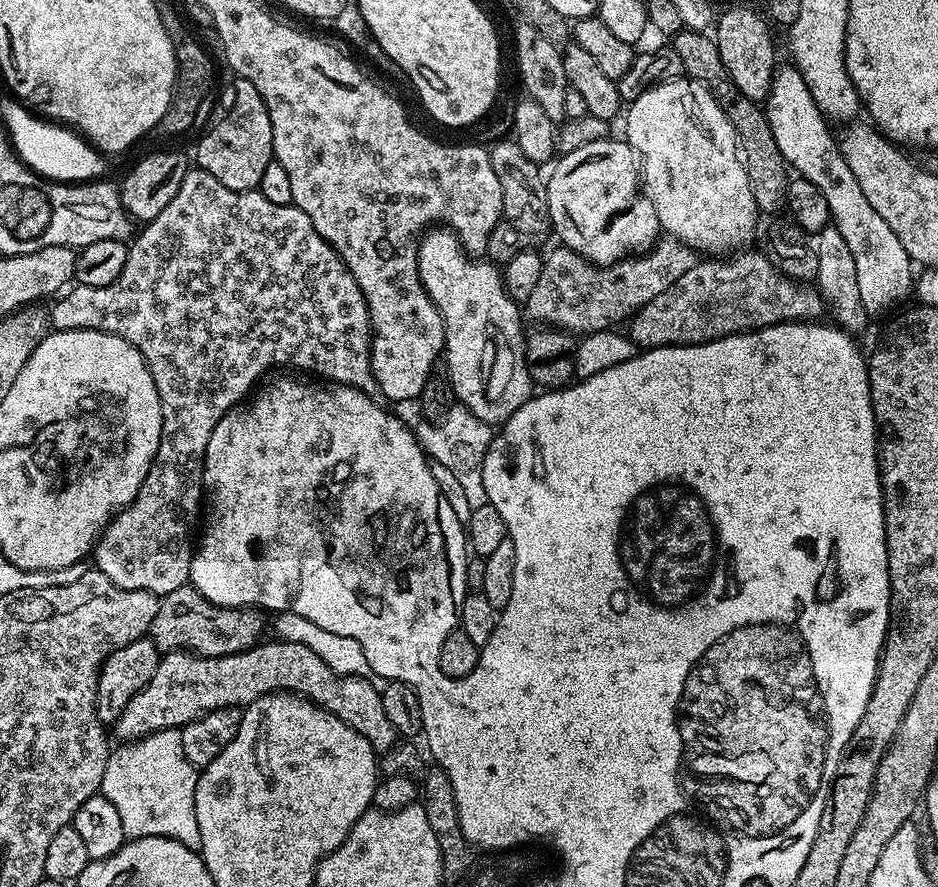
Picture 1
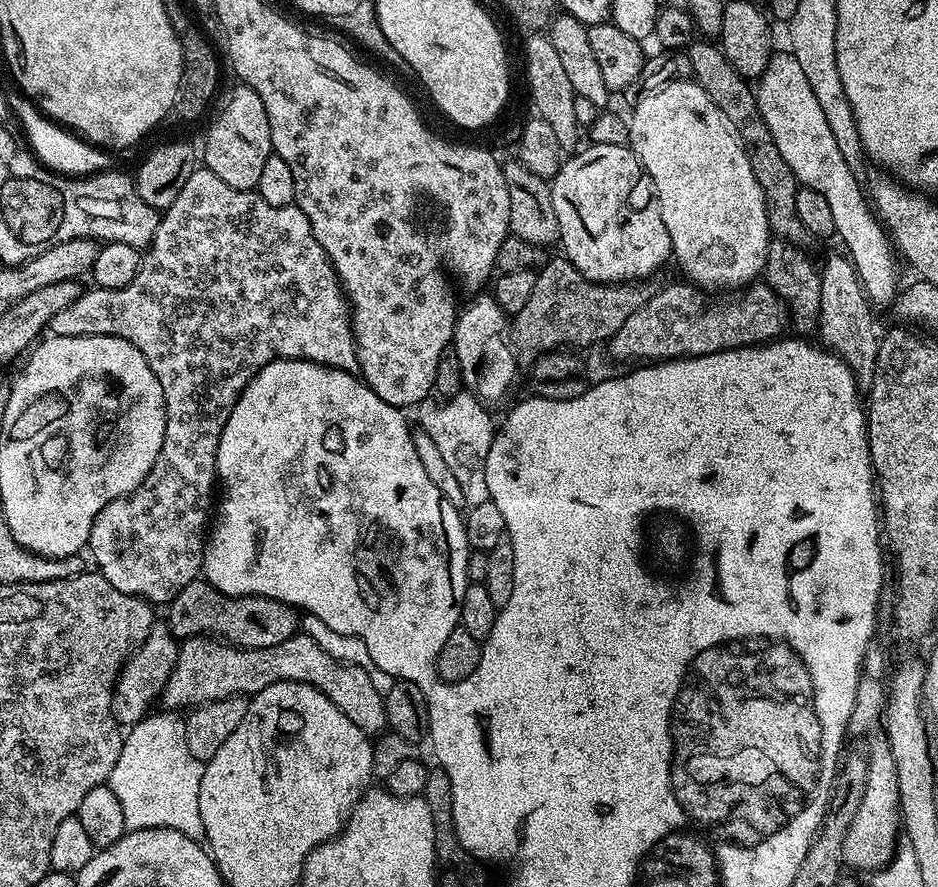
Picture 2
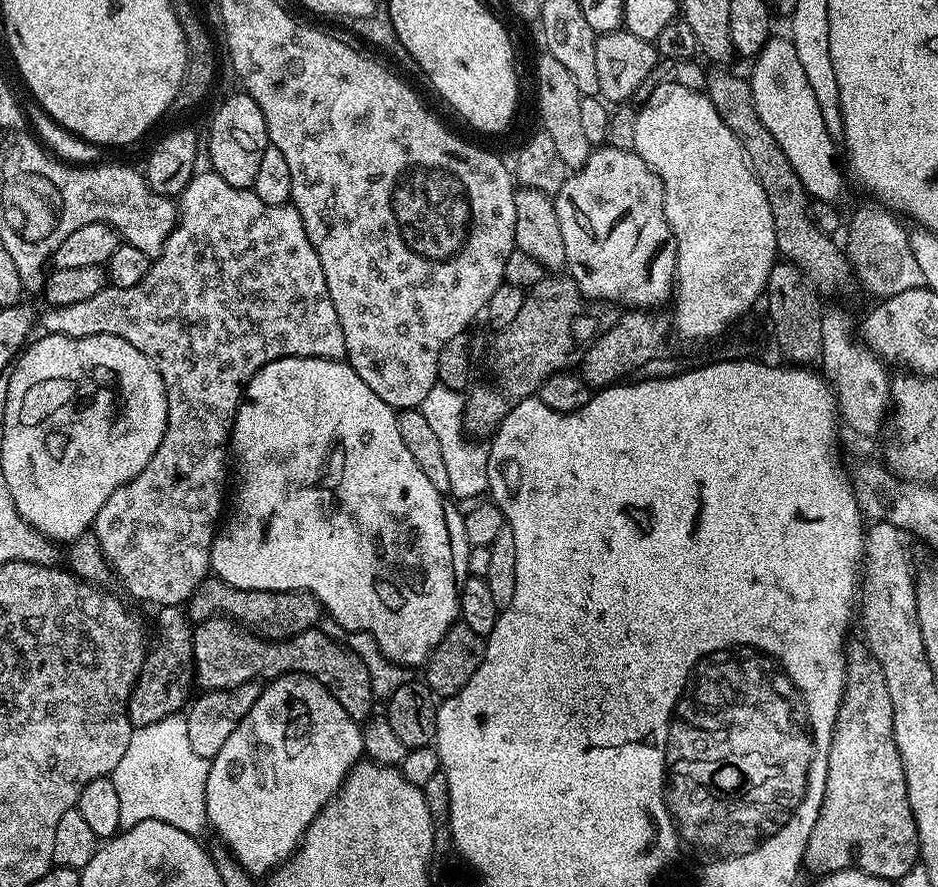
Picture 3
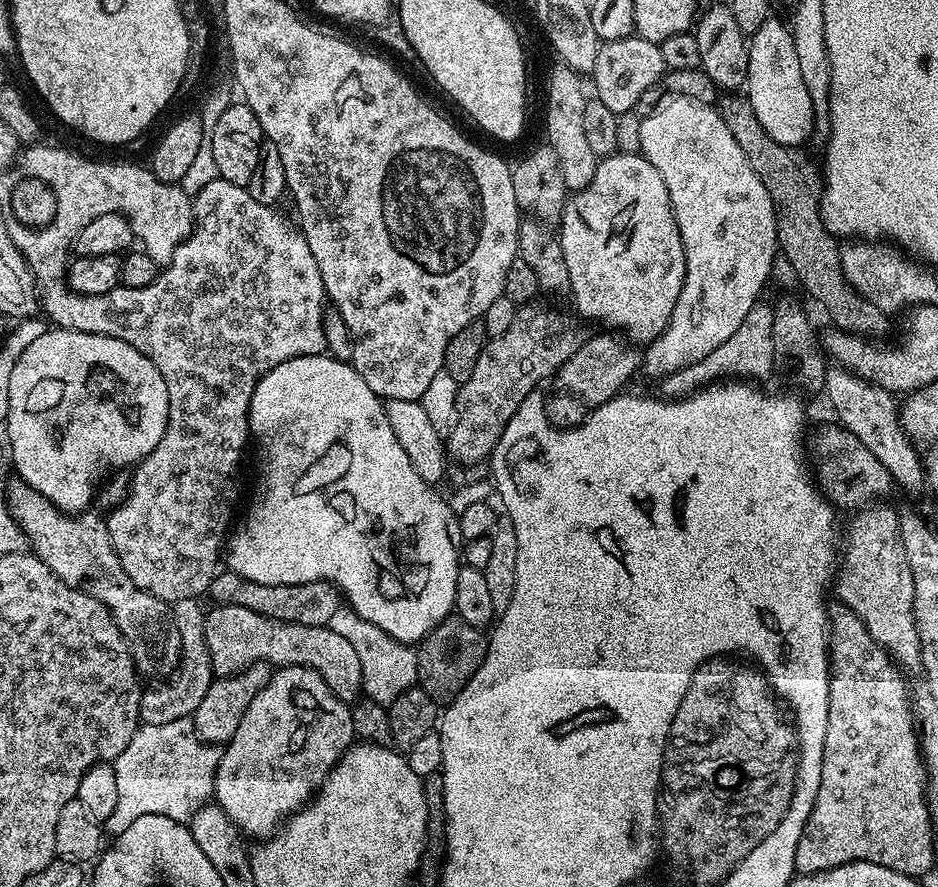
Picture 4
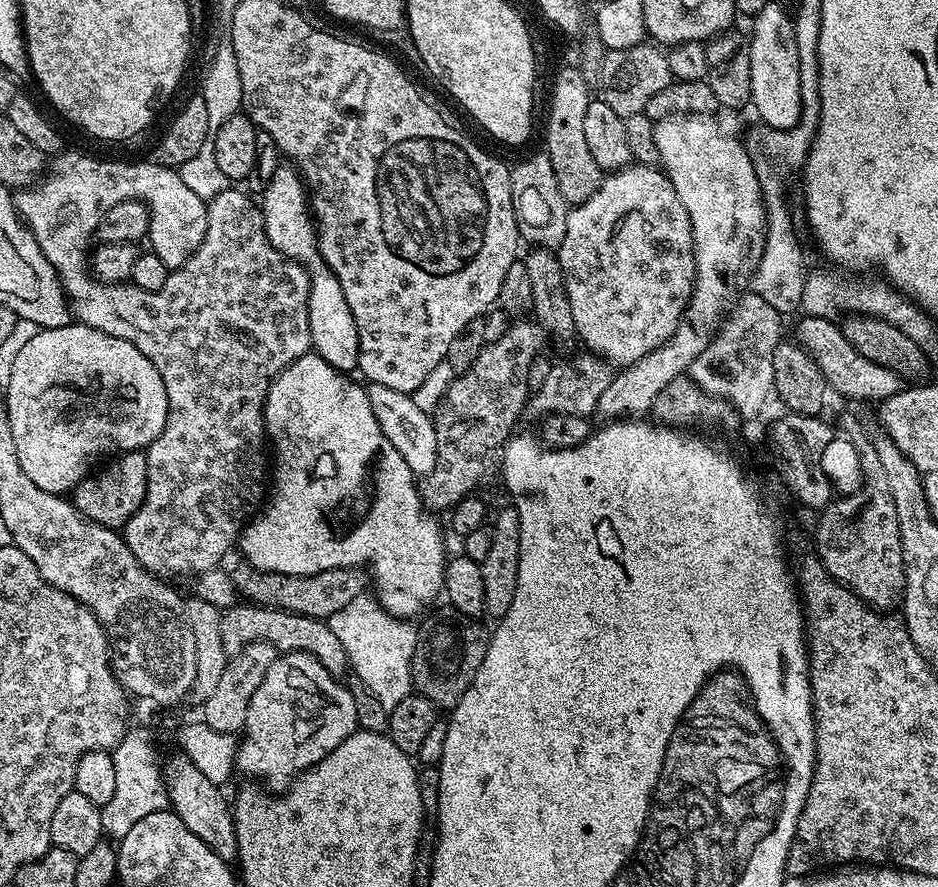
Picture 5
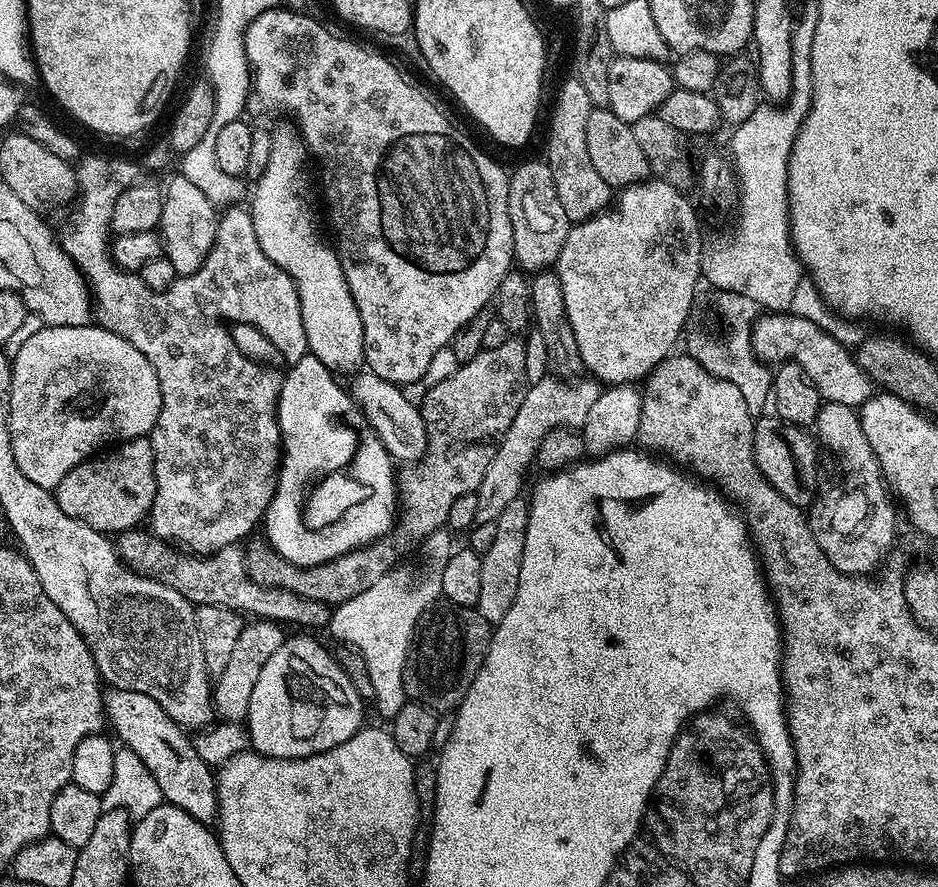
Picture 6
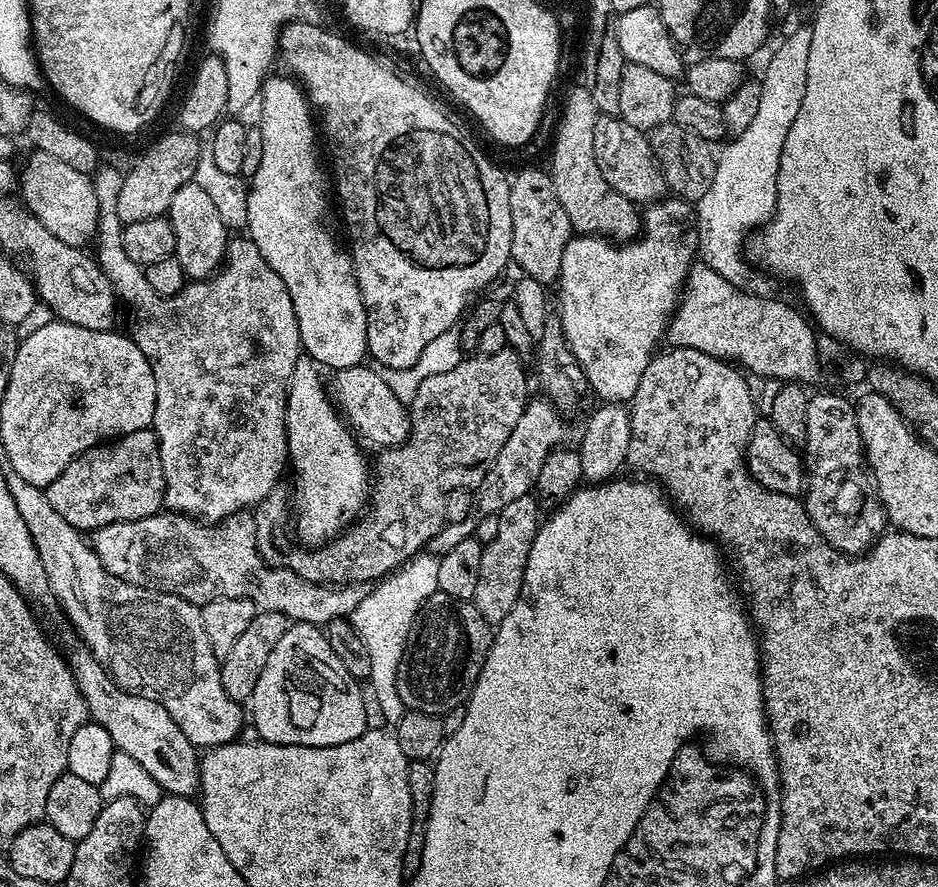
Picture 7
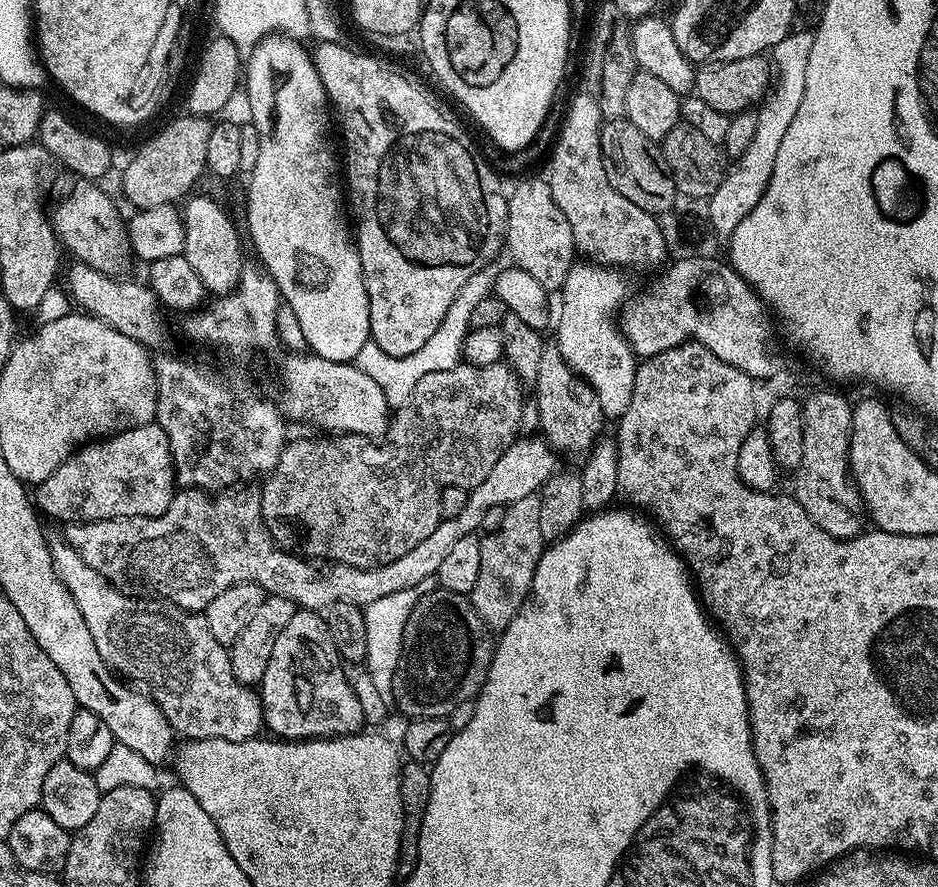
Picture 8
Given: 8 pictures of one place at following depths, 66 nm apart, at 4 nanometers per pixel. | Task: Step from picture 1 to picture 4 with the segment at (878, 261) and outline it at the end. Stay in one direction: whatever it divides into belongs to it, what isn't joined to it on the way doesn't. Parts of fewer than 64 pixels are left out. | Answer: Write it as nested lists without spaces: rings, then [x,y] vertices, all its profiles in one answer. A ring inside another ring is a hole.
[[[769,18],[762,22],[762,26],[751,33],[748,41],[748,83],[746,95],[750,106],[754,106],[754,114],[758,114],[758,122],[762,122],[762,130],[774,138],[774,142],[786,148],[795,149],[808,135],[814,132],[814,117],[810,90],[806,90],[806,82],[802,82],[802,69],[798,62],[798,53],[794,47],[791,27],[776,18]]]

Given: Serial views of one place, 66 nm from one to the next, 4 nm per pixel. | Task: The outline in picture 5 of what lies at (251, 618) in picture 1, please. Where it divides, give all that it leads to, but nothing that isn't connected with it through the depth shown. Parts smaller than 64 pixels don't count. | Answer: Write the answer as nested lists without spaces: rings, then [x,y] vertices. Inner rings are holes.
[[[239,562],[230,568],[233,586],[245,601],[257,606],[280,608],[284,612],[293,612],[303,616],[313,616],[324,620],[338,614],[342,606],[354,602],[354,598],[365,595],[364,576],[359,567],[331,568],[322,570],[313,576],[287,576],[277,572],[263,572],[247,562]]]

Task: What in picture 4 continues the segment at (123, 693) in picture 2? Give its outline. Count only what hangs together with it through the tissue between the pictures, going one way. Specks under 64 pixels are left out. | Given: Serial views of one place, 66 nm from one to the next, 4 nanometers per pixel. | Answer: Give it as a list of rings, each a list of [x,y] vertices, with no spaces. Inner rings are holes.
[[[182,598],[171,605],[172,622],[180,635],[180,664],[171,678],[163,682],[152,682],[140,693],[140,724],[162,726],[162,722],[188,720],[198,710],[198,702],[206,698],[212,681],[212,663],[206,646],[206,608],[199,599]]]

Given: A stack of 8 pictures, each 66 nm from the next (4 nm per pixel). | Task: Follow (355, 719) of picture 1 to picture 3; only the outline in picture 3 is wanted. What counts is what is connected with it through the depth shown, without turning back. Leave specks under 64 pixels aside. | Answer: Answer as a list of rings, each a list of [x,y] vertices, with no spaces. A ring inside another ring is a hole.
[[[214,614],[209,620],[201,620],[192,629],[192,662],[194,680],[201,689],[230,690],[255,680],[267,682],[278,676],[300,672],[314,678],[334,694],[334,698],[352,720],[364,722],[371,717],[376,697],[370,682],[369,668],[356,652],[331,640],[319,627],[299,632],[285,640],[266,640],[249,632],[235,620]]]

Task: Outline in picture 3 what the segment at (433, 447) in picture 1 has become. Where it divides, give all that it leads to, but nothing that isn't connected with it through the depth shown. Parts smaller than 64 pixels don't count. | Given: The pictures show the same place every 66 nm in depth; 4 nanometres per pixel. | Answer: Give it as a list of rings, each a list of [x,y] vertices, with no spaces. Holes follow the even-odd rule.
[[[437,382],[430,390],[430,394],[426,394],[426,398],[422,398],[418,411],[424,415],[427,424],[433,428],[435,436],[438,437],[442,449],[442,459],[446,462],[446,471],[450,477],[448,492],[457,501],[468,500],[467,502],[472,502],[488,492],[489,445],[487,443],[479,444],[476,441],[479,439],[470,438],[464,426],[465,403],[465,393],[450,390],[450,386]]]

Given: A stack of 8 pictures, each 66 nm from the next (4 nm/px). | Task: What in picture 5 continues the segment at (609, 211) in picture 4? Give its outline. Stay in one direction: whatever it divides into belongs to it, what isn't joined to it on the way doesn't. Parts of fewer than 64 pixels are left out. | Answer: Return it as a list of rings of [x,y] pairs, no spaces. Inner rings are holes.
[[[631,163],[617,172],[609,172],[601,179],[598,190],[586,198],[586,202],[569,207],[566,218],[566,234],[558,249],[562,262],[562,274],[566,274],[566,294],[570,294],[570,310],[574,314],[574,326],[579,343],[594,356],[600,356],[613,366],[627,366],[638,362],[638,358],[646,358],[658,346],[662,346],[678,330],[688,300],[692,296],[692,287],[696,281],[696,259],[694,258],[694,238],[690,230],[690,216],[686,214],[686,206],[682,206],[682,198],[678,198],[678,190],[670,182],[670,178],[659,167],[650,164]]]

